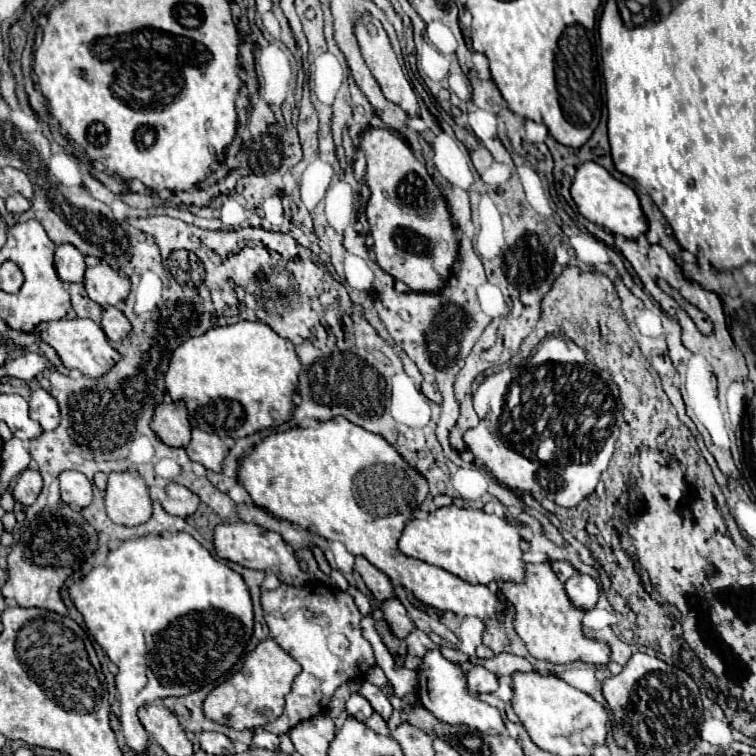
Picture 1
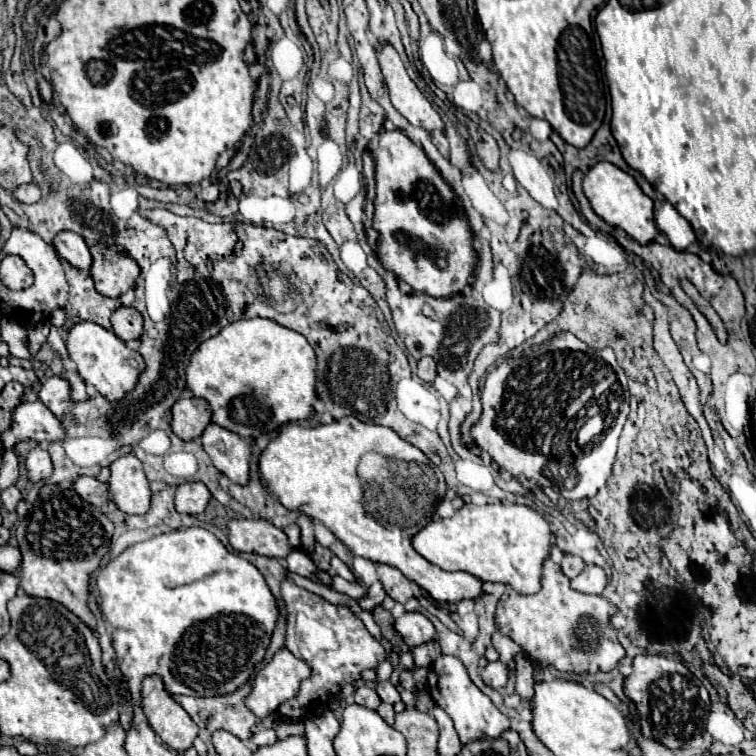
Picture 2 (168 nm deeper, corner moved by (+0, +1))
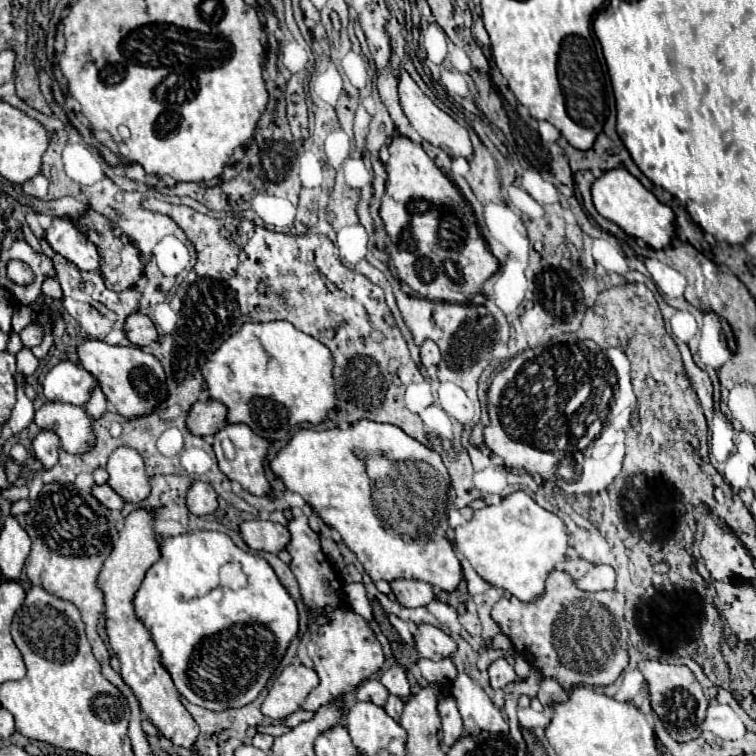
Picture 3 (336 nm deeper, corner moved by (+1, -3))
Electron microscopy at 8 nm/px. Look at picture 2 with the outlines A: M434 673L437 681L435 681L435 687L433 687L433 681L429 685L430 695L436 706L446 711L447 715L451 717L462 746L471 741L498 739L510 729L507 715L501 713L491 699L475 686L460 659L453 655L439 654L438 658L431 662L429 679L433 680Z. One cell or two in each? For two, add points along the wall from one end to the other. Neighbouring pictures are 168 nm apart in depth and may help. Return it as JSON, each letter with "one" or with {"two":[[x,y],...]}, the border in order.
{"A":"one"}

